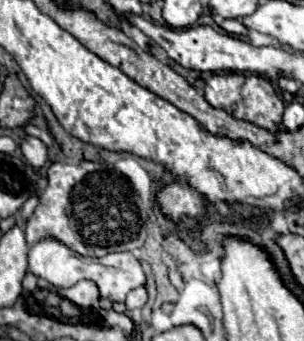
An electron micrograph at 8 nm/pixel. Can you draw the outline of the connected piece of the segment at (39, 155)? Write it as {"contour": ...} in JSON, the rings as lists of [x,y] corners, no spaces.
{"contour":[[[24,137],[24,141],[20,143],[20,149],[22,149],[22,155],[26,157],[26,161],[34,167],[34,169],[40,169],[46,161],[46,145],[38,139],[38,137]]]}

